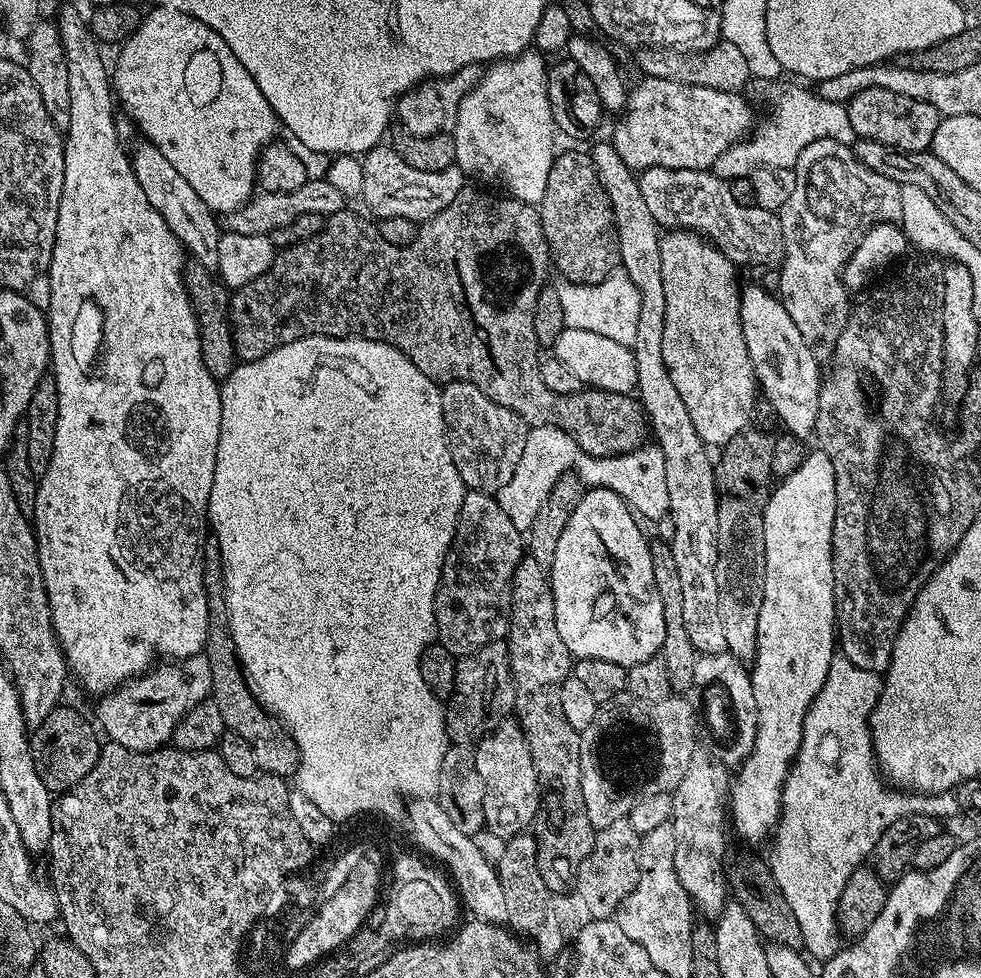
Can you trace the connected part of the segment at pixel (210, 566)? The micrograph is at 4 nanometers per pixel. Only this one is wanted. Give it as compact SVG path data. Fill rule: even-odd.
M211 534L204 538L204 583L211 586L208 597L208 633L204 643L203 655L210 662L212 675L212 694L210 699L222 713L222 722L227 731L238 734L238 738L246 738L254 750L254 758L258 758L260 772L270 776L292 778L300 767L300 751L287 728L272 713L262 707L250 694L248 682L244 679L244 670L240 659L236 656L236 647L232 631L228 625L228 607L224 601L224 567L222 554L218 550L218 538Z

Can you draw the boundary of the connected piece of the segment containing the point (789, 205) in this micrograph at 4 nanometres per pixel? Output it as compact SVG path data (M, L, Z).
M825 139L811 142L802 150L794 171L794 190L778 213L784 239L778 299L808 344L819 346L825 340L832 346L846 326L850 311L850 292L842 279L840 244L855 241L874 224L899 221L901 185L874 174L849 145Z

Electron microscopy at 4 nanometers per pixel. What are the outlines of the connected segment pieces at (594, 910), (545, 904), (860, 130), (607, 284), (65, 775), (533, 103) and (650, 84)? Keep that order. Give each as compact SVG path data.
M628 819L616 821L597 831L590 854L576 871L574 885L574 896L584 903L591 919L606 920L615 917L624 899L632 893L634 886L638 886L641 835L641 832L634 830Z
M532 834L514 836L503 847L500 860L498 859L498 871L502 882L502 895L506 898L508 924L511 931L530 941L541 961L551 962L565 951L564 928L560 925L560 916L556 913L555 906L552 905L553 893L548 891L538 870L536 837Z
M881 88L862 90L862 94L848 101L846 107L850 125L859 139L882 142L886 146L894 146L907 152L929 151L942 119L940 112L934 110L934 106L918 102L918 98L906 98L906 94L894 94Z
M623 270L611 272L597 284L570 284L560 282L555 285L558 298L562 301L565 325L578 330L590 330L593 334L603 334L614 338L614 342L631 346L638 338L638 310L640 295L636 283Z
M58 706L54 709L46 718L46 722L39 724L30 736L34 770L38 770L42 786L46 786L53 794L67 792L69 788L82 782L82 778L86 778L86 774L94 770L94 762L98 762L102 747L101 741L96 741L98 732L93 721L88 721L82 713L75 712L72 708L64 707Z
M529 50L520 53L518 56L510 56L507 60L497 60L489 63L483 69L480 81L477 82L468 94L462 98L462 102L458 106L458 118L456 119L456 127L452 129L450 135L454 137L454 146L456 147L456 163L458 167L464 171L469 177L481 176L484 180L501 180L506 187L509 188L511 199L520 200L523 204L539 205L542 194L546 194L546 178L550 178L550 166L552 161L558 155L558 147L556 148L556 124L552 121L552 112L554 106L548 97L548 78L550 69L544 65L545 57L539 51Z
M644 76L640 85L628 93L628 103L619 113L616 129L610 136L618 158L633 170L673 168L674 170L708 170L730 146L740 143L753 131L752 108L739 92L710 90L710 86L694 86L657 76Z

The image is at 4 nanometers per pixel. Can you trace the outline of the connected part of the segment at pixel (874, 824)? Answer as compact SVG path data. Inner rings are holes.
M842 654L833 655L830 662L830 670L826 674L826 682L822 682L822 690L818 690L818 694L814 698L814 702L804 719L802 742L798 746L796 759L793 760L791 768L788 769L788 777L784 779L784 786L780 790L780 822L774 829L774 839L771 841L771 844L773 843L772 860L770 859L772 877L774 878L774 882L778 882L778 890L782 890L782 898L786 898L786 906L790 906L794 918L798 918L798 930L802 930L802 938L804 939L804 948L807 955L809 957L817 956L817 961L820 962L829 960L829 958L835 956L842 947L842 940L838 935L838 925L836 922L838 898L842 898L842 890L846 886L850 874L854 874L854 870L861 868L865 861L871 857L872 851L876 848L878 838L882 838L882 834L886 834L886 830L890 826L894 826L894 822L898 822L898 818L920 813L934 814L939 812L938 810L944 806L945 797L943 795L921 794L911 790L893 790L882 779L881 773L878 771L876 755L872 752L872 731L868 729L868 719L872 717L872 711L880 697L881 687L881 673L862 670L858 666L854 666L854 662L850 662Z

